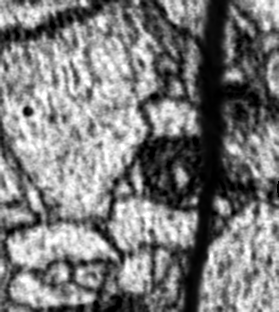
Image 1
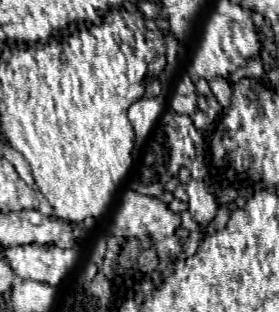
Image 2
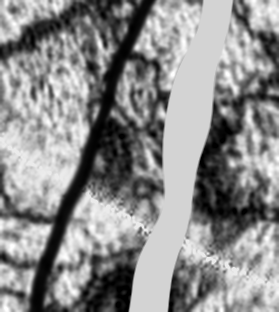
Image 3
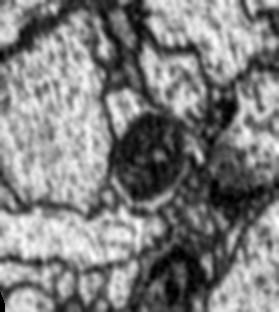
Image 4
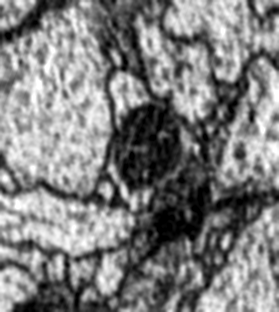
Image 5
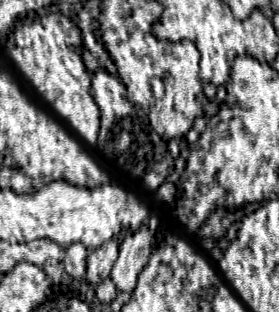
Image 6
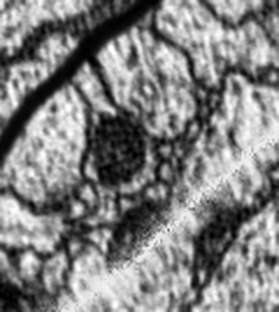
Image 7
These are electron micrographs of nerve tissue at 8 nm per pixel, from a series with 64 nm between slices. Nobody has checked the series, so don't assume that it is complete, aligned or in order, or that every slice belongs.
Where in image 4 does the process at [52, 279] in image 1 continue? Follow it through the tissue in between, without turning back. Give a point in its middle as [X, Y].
[65, 283]

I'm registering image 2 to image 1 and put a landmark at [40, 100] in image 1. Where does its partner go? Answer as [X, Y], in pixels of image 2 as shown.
[46, 107]

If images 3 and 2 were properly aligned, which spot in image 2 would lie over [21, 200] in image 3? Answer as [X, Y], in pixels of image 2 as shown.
[54, 195]

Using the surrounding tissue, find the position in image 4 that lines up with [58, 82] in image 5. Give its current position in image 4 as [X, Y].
[53, 96]

